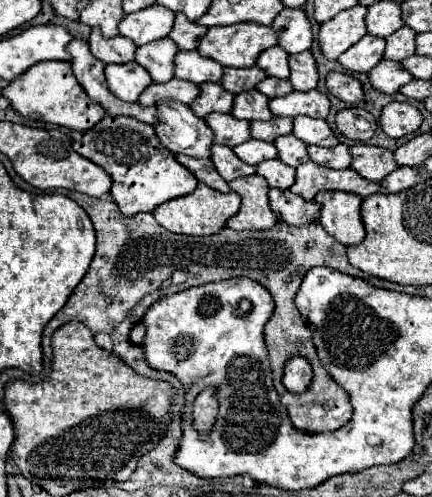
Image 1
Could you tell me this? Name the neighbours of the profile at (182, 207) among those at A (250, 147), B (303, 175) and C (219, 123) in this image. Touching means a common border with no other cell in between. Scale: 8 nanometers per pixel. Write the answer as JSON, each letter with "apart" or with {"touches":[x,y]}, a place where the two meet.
{"A":"apart","B":"apart","C":"apart"}

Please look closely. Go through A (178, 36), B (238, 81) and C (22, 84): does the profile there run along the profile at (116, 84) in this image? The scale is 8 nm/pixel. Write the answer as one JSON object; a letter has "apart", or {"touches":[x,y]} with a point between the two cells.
{"A":"apart","B":"apart","C":"apart"}

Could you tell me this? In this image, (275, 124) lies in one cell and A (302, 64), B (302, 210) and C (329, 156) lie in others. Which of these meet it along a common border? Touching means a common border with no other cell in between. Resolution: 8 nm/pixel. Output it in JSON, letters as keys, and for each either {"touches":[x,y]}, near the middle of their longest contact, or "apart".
{"A":"apart","B":"apart","C":"apart"}

